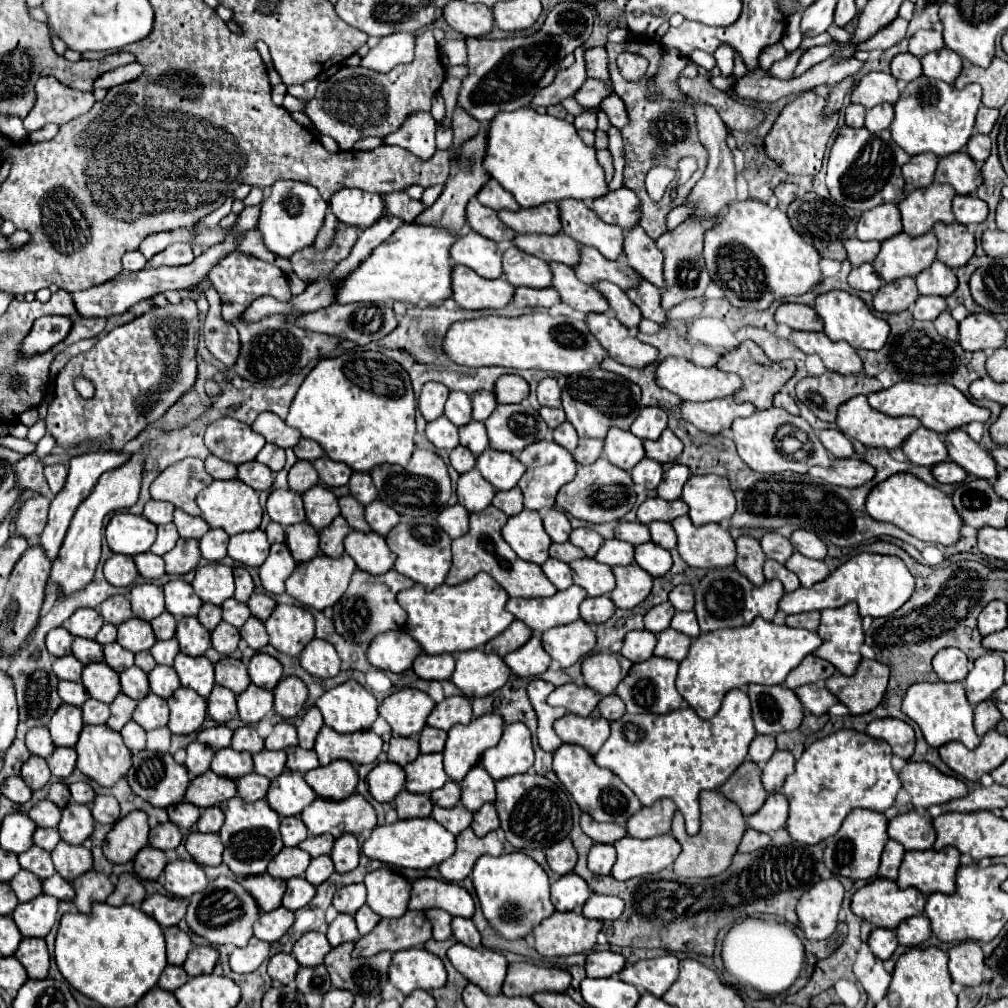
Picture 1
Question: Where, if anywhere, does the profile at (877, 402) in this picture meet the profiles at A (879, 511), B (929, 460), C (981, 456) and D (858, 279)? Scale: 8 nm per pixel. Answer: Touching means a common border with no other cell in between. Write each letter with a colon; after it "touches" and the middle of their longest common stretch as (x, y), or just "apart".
A: apart
B: touches (931, 429)
C: touches (952, 429)
D: apart

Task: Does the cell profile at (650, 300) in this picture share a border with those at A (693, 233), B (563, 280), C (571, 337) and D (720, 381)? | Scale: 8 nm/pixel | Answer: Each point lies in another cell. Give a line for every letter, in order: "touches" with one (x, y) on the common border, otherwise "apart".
A: touches (660, 301)
B: apart
C: apart
D: apart

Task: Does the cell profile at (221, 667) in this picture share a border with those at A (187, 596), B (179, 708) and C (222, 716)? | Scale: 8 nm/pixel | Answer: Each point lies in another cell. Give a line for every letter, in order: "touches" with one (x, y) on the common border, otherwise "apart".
A: apart
B: apart
C: touches (227, 689)

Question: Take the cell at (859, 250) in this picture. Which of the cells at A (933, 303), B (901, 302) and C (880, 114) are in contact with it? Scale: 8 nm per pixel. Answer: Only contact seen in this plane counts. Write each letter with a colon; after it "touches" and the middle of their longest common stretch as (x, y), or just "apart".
A: apart
B: apart
C: apart

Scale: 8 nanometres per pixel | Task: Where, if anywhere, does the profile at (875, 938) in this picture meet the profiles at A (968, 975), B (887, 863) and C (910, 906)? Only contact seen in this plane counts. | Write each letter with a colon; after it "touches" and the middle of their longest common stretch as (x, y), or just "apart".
A: apart
B: apart
C: touches (884, 927)

